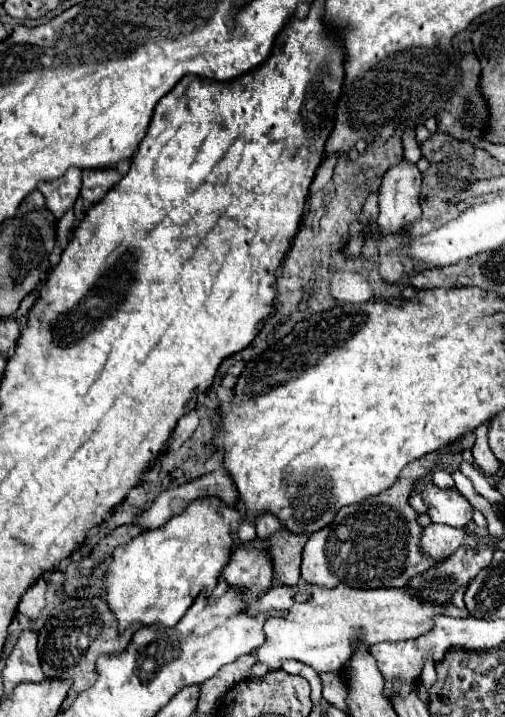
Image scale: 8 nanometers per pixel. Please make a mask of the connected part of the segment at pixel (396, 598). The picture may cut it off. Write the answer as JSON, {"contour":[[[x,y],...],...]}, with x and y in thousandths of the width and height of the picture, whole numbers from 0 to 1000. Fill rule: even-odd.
{"contour":[[[602,813],[582,819],[543,816],[519,833],[491,841],[483,855],[535,855],[523,869],[527,894],[499,908],[515,925],[531,927],[535,936],[547,936],[562,922],[586,919],[614,927],[626,939],[673,936],[681,925],[689,925],[693,911],[705,908],[709,894],[733,902],[752,894],[820,891],[851,880],[855,861],[867,855],[907,862],[929,859],[923,849],[907,849],[895,841],[887,847],[851,847],[848,841],[828,841],[808,830],[804,821],[697,821],[685,816],[646,821]],[[590,827],[610,827],[614,835],[586,838]]]}

